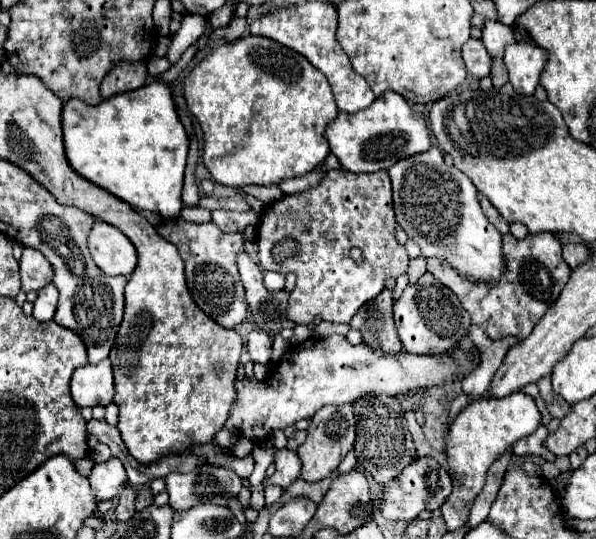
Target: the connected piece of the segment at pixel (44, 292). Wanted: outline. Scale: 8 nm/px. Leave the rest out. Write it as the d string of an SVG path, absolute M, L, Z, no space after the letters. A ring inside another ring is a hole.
M53 283L45 285L39 291L39 297L35 301L35 309L33 309L33 317L37 321L53 321L53 315L57 311L57 299L59 299L59 291Z

